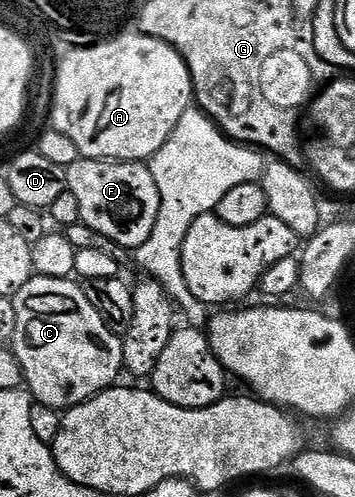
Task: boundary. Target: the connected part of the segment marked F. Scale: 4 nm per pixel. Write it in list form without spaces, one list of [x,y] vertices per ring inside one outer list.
[[[81,157],[65,170],[67,190],[77,197],[79,217],[85,226],[126,249],[149,241],[149,233],[153,233],[153,224],[161,209],[161,193],[157,193],[157,181],[153,181],[146,162],[120,163]]]

